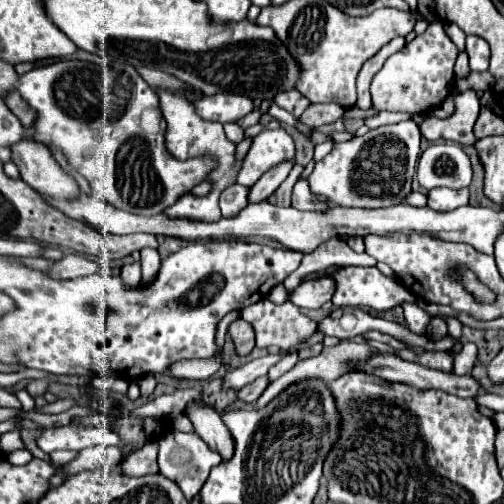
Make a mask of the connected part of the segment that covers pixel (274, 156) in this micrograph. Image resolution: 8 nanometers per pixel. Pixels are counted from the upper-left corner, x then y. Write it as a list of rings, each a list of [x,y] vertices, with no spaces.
[[[262,129],[244,157],[242,171],[238,173],[238,183],[252,187],[268,169],[286,161],[292,161],[296,155],[294,141],[284,129]]]

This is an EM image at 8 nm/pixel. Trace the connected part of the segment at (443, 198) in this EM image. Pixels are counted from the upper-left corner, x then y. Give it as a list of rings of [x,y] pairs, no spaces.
[[[436,187],[428,193],[428,207],[434,211],[452,211],[456,207],[468,205],[470,193],[468,189],[448,189],[448,187]]]

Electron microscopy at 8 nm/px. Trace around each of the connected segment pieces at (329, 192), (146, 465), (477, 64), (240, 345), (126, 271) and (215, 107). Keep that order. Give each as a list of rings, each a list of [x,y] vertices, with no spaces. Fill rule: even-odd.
[[[412,121],[386,125],[368,131],[364,137],[352,137],[344,143],[334,143],[332,151],[316,163],[308,175],[310,189],[330,199],[340,207],[390,207],[402,203],[412,191],[412,175],[420,157],[420,129]]]
[[[156,443],[144,445],[142,449],[130,453],[118,467],[118,471],[126,477],[144,477],[148,473],[158,473],[158,463],[156,463]]]
[[[468,35],[466,37],[466,53],[470,57],[470,69],[472,71],[486,71],[490,63],[490,47],[484,39]]]
[[[236,319],[230,323],[230,335],[234,339],[234,345],[236,345],[236,351],[238,355],[248,355],[252,349],[254,349],[254,331],[252,331],[252,325],[250,323],[244,323],[244,319]]]
[[[140,262],[124,265],[121,269],[120,276],[128,288],[138,285],[141,280]]]
[[[214,95],[204,97],[202,101],[194,103],[194,107],[208,121],[228,123],[248,115],[254,109],[254,103],[246,95]]]

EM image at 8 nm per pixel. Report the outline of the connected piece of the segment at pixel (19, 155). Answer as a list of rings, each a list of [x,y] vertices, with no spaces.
[[[22,137],[10,149],[12,161],[20,169],[22,181],[34,187],[34,191],[62,199],[74,199],[82,195],[76,181],[62,171],[48,147],[42,143],[36,143],[30,137]]]

